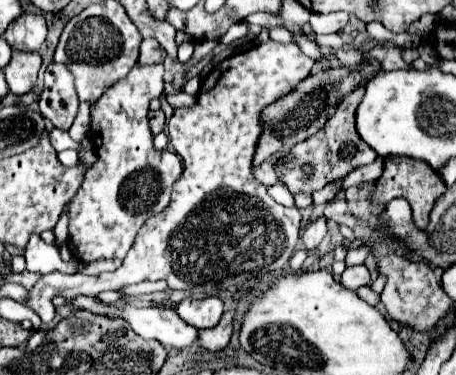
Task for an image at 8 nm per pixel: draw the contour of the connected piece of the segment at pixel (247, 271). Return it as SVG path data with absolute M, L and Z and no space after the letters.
M277 41L259 43L257 47L235 53L217 63L213 71L203 79L195 107L175 109L171 121L167 123L169 141L175 147L177 155L183 157L183 173L173 185L171 203L159 215L153 215L147 223L143 223L123 265L115 273L101 273L99 277L89 277L83 273L65 275L59 271L51 271L29 289L27 307L33 309L47 325L55 317L55 307L51 305L51 297L55 295L63 295L67 299L77 295L97 295L107 289L121 289L139 281L159 279L165 279L171 289L191 291L201 285L203 291L213 291L237 287L249 279L261 279L269 273L281 271L283 265L289 263L297 247L301 213L299 209L279 205L269 197L267 187L263 187L253 175L253 155L263 133L261 111L283 95L291 93L303 79L307 79L311 67L313 61L305 57L295 43Z

